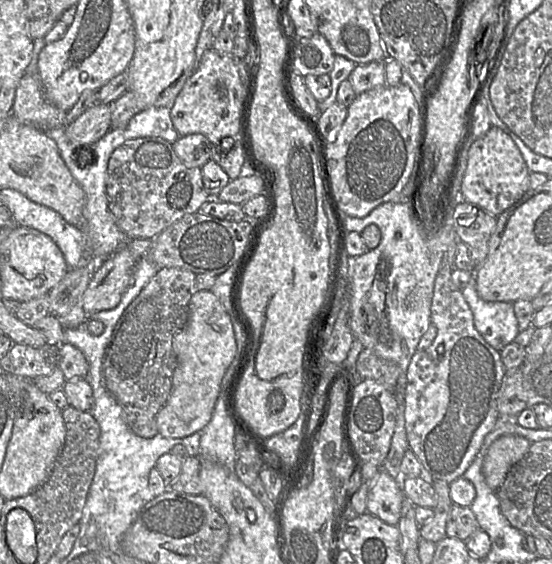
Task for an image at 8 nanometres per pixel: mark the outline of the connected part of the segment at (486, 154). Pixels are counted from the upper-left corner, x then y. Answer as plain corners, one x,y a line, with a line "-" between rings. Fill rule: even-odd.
492,126
473,141
468,151
467,168
461,185
463,201
498,217
530,189
529,176
527,164
512,138
502,129

